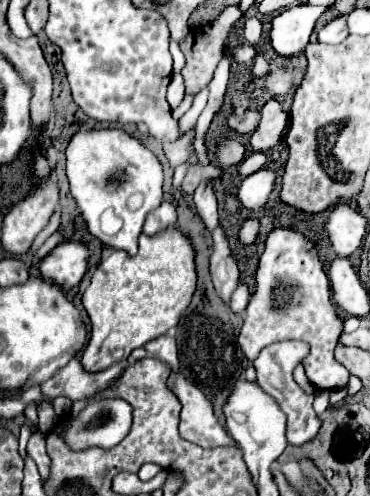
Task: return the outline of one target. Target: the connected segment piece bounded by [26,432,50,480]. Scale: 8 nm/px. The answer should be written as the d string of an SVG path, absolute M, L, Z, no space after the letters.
M36 432L36 434L30 436L26 452L28 452L28 456L36 462L42 480L46 480L48 474L50 474L50 458L48 458L48 454L46 454L46 450L44 450L44 434L42 434L42 432Z

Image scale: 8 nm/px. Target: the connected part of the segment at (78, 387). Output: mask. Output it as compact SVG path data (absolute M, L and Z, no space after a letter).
M72 358L64 368L60 368L52 380L42 384L42 392L48 398L66 396L68 400L80 400L80 398L92 398L92 394L98 394L100 390L106 390L114 380L122 376L126 368L126 362L118 362L110 366L108 370L102 370L98 374L88 374L82 370L80 360Z

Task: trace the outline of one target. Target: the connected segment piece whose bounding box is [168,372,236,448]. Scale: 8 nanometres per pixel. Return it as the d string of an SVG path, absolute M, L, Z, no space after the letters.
M172 372L168 378L170 390L182 404L180 414L180 436L188 442L194 442L202 448L216 446L236 446L234 440L226 434L212 412L210 400L180 372Z

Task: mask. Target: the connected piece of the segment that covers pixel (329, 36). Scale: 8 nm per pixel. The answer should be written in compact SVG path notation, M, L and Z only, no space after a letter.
M342 18L332 20L318 32L318 40L326 42L326 44L340 44L346 36L348 36L348 26Z

